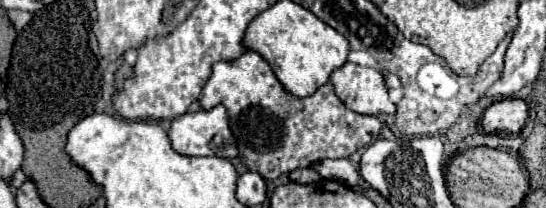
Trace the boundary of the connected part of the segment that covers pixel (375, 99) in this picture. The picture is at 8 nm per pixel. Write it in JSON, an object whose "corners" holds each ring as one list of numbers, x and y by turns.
{"corners":[[346,63,340,71,332,73,330,83,334,85,334,91,342,99,342,103,356,113,396,113,396,105,388,97,384,73,376,67]]}

